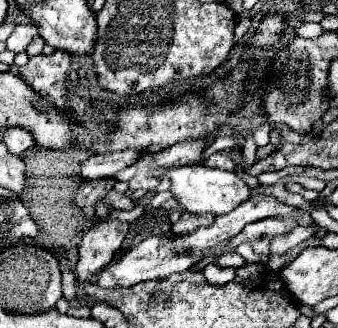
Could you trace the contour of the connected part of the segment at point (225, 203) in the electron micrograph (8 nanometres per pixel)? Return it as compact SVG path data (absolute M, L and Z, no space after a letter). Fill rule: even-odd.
M187 165L187 167L173 167L169 171L163 171L163 175L159 177L171 179L171 191L175 199L181 201L181 205L195 215L213 213L215 217L219 217L233 211L239 203L251 197L251 187L235 171L209 169L203 165Z

